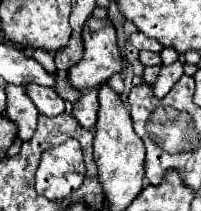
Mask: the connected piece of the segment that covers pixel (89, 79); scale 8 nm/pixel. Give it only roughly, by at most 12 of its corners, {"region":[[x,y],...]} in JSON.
{"region":[[108,17],[84,25],[82,61],[68,69],[78,91],[100,87],[122,69]]}

